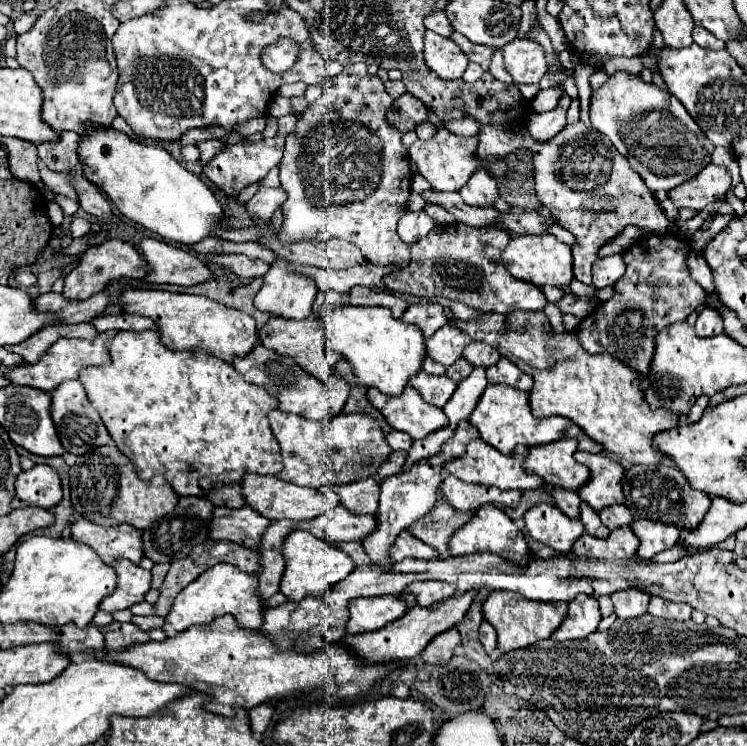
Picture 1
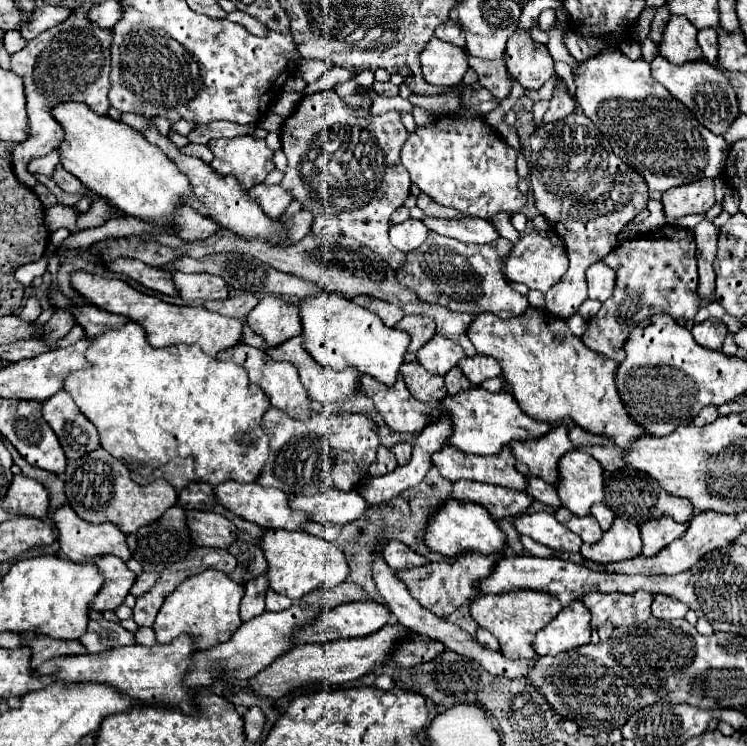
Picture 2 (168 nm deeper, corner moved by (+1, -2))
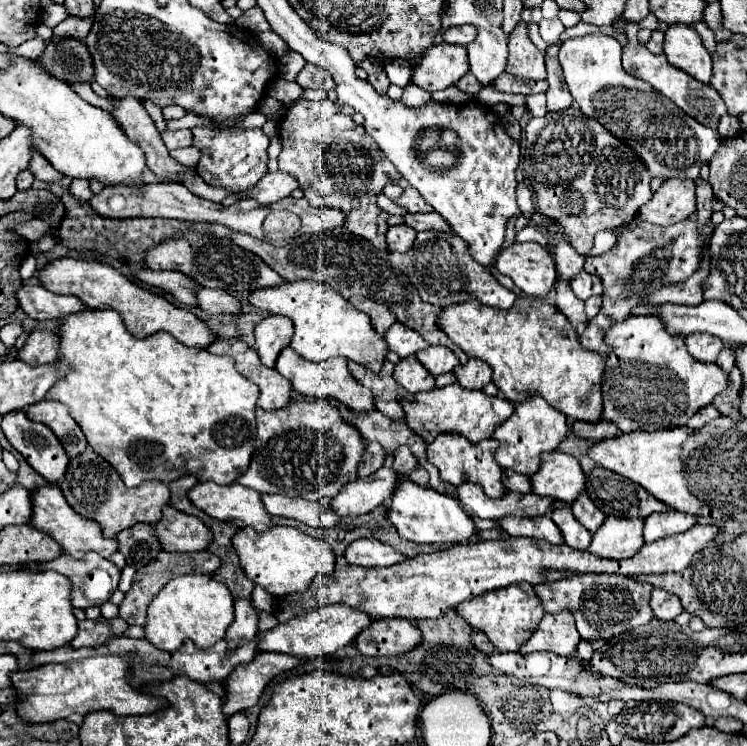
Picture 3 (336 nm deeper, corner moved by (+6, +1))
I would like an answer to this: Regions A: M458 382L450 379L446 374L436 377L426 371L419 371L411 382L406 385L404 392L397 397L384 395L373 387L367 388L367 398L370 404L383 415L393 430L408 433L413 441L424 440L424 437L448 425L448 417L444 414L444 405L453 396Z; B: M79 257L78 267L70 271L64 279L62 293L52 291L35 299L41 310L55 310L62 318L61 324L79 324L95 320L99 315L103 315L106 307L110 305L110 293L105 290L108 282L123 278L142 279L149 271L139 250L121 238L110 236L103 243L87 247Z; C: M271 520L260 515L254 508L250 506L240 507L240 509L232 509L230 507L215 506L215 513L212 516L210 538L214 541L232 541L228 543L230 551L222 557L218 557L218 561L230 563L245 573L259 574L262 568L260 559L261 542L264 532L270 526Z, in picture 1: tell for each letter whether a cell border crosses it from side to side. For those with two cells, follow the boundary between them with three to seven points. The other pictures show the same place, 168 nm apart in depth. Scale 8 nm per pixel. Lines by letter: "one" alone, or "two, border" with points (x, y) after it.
A: two, border (408, 384), (427, 402), (442, 408)
B: two, border (104, 290), (98, 290), (82, 298), (67, 297), (62, 292)
C: two, border (232, 543), (235, 542), (253, 548), (258, 552)

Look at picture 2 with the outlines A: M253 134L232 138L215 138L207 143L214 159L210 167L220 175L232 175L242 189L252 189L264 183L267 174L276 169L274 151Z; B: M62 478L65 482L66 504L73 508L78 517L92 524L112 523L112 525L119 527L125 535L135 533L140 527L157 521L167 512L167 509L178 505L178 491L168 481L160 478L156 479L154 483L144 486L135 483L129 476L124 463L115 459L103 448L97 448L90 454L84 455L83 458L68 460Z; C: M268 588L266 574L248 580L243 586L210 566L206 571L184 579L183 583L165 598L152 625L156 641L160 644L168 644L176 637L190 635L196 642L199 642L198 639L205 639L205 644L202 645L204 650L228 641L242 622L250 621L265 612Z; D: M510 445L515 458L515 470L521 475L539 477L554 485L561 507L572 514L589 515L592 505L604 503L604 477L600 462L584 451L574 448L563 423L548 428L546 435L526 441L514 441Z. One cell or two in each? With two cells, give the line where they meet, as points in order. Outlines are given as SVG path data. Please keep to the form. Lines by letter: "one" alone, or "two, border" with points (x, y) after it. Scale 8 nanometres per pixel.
A: one
B: one
C: two, border (244, 586), (244, 592), (239, 603), (239, 616), (242, 621)
D: two, border (574, 448), (568, 450), (558, 460), (558, 478), (554, 484)

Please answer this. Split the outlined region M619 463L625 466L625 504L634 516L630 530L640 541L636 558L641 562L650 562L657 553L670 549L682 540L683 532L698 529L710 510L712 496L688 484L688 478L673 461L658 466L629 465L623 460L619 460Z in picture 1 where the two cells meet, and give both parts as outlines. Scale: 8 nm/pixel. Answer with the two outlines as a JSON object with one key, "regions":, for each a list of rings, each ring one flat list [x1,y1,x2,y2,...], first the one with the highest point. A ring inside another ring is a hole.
{"regions":[[[619,460,619,463,625,466,625,504,635,519,651,519,676,525,682,533,698,529,698,525,710,510,712,496,688,484,688,478,684,477,675,462,658,466,629,465,623,460]],[[634,518,629,526,640,541,640,547,636,550,636,558,641,562,650,562,650,559,657,553,670,549,682,540,682,532,676,525]]]}

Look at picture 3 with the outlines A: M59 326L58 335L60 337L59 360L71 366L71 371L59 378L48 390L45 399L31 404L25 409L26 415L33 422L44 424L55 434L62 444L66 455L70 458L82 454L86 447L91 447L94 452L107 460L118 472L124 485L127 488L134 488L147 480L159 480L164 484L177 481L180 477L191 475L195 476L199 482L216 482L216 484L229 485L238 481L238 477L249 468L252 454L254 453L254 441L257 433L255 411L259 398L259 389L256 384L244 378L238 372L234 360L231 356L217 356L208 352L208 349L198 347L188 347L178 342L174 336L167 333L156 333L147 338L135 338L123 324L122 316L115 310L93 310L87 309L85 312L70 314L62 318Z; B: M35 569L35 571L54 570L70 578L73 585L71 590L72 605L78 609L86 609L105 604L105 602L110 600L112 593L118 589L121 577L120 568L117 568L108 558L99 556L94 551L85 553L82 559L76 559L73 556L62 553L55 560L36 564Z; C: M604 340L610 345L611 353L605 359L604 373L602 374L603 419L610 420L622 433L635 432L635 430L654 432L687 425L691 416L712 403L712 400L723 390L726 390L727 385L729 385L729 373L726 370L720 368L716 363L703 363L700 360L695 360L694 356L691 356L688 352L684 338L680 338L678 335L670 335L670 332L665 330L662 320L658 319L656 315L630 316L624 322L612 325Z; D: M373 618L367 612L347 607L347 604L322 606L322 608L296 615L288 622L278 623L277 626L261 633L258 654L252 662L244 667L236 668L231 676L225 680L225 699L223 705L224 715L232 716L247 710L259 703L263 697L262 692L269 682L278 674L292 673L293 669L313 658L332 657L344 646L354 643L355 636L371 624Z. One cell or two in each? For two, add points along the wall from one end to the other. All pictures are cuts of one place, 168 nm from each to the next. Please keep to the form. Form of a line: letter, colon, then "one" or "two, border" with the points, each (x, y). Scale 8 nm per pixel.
A: two, border (45, 399), (57, 399), (64, 404), (69, 415), (79, 425), (89, 446)
B: one
C: one
D: two, border (259, 651), (285, 652), (307, 659)

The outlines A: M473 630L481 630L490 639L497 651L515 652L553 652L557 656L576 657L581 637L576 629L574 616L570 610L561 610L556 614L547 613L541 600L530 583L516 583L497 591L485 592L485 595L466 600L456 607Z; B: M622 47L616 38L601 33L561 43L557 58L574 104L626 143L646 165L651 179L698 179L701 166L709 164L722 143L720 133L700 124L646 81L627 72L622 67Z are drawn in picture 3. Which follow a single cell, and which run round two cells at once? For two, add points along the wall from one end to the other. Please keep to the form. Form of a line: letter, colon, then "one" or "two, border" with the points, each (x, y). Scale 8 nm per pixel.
A: two, border (546, 612), (533, 631), (519, 650)
B: one

